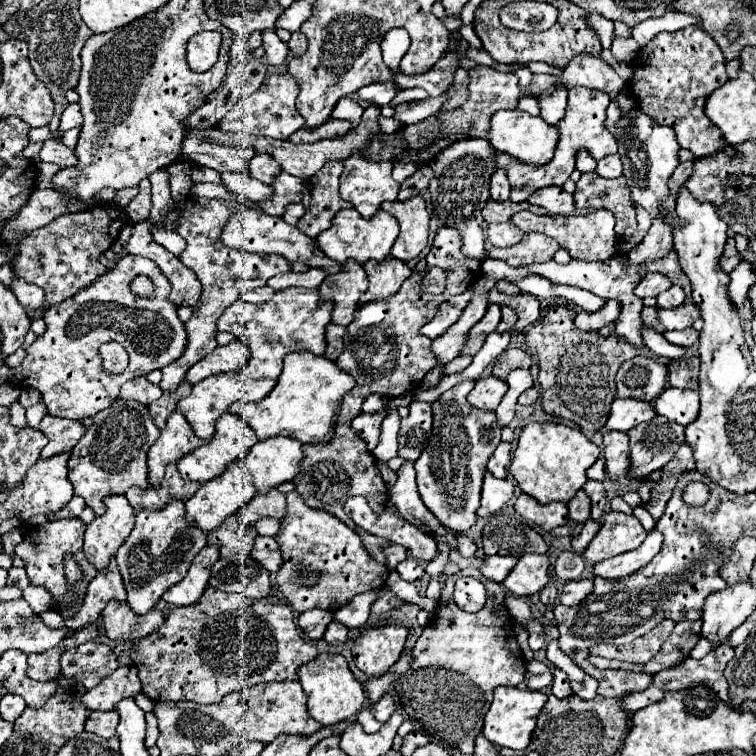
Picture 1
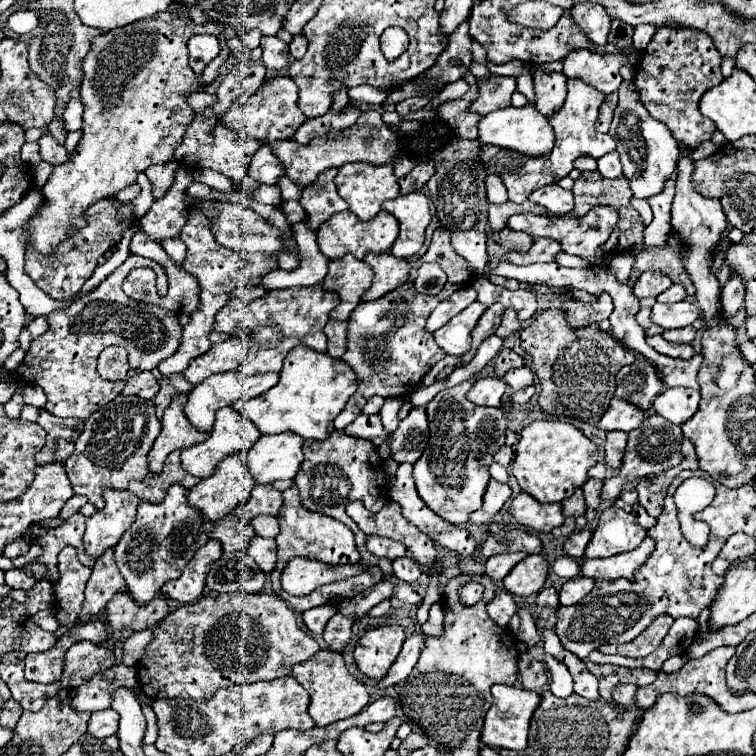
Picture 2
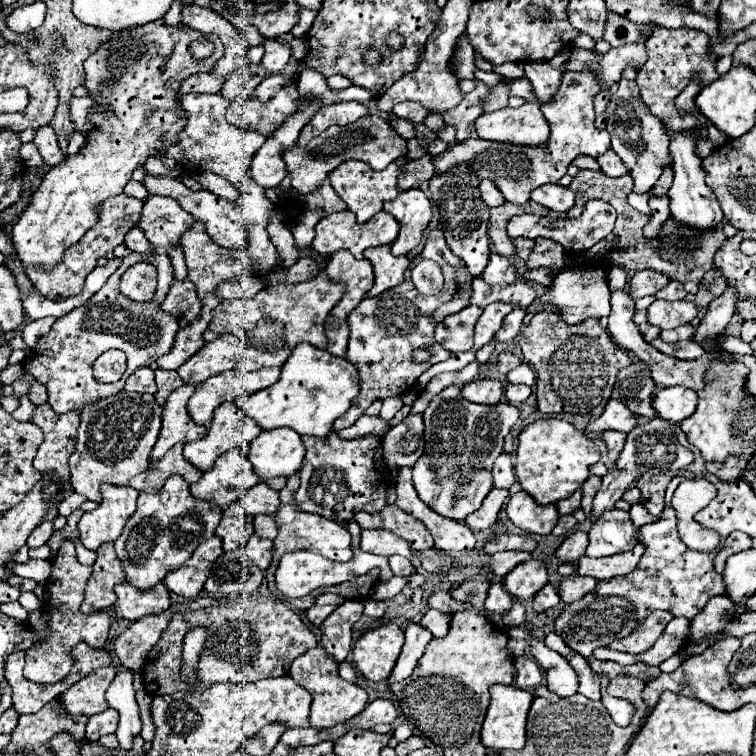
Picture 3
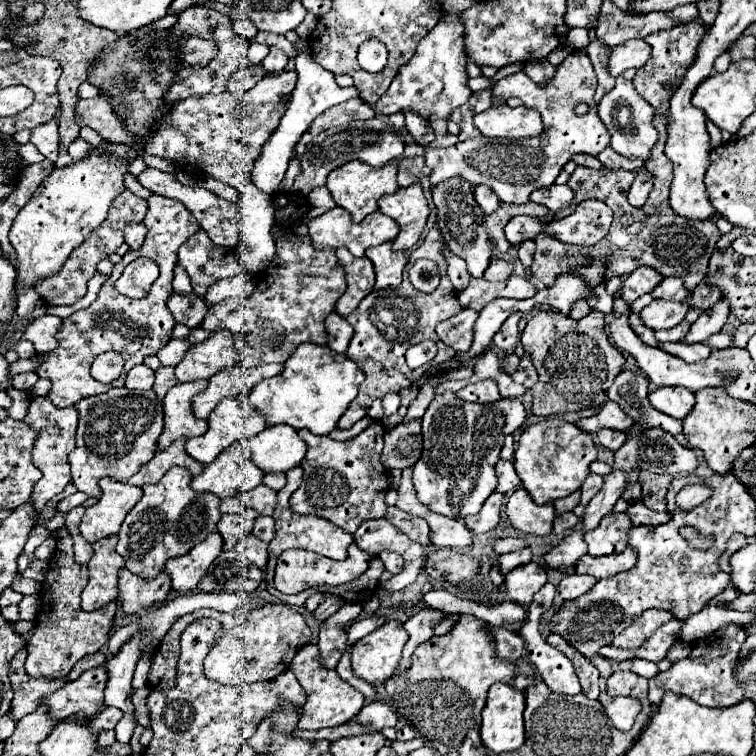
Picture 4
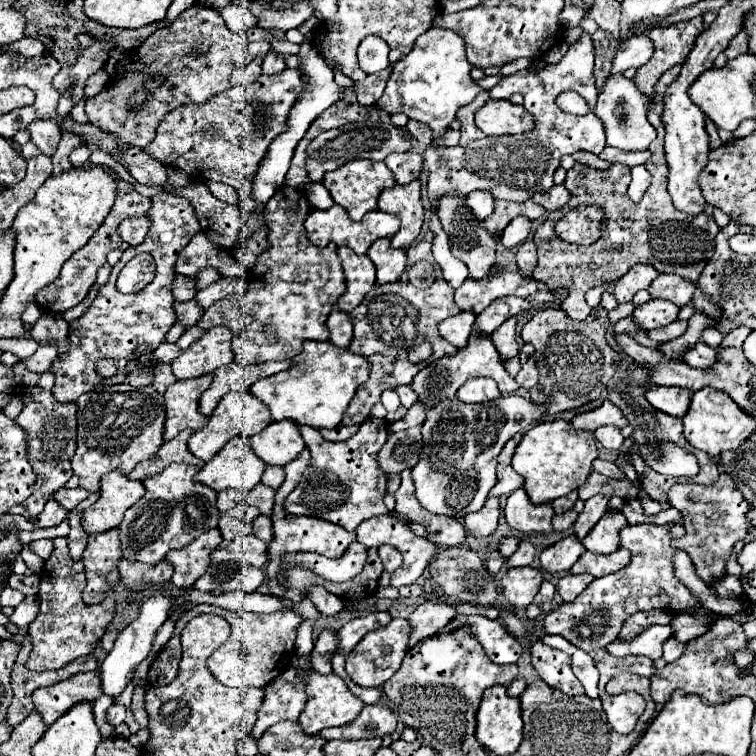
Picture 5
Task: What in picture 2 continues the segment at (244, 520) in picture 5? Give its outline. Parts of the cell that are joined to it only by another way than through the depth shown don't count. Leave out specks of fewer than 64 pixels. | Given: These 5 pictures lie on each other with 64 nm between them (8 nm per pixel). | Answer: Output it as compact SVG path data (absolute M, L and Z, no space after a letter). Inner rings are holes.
M232 514L220 518L216 528L210 532L210 538L220 540L224 554L246 550L252 536L254 536L252 524L246 524L246 522L242 522L240 518L236 518Z

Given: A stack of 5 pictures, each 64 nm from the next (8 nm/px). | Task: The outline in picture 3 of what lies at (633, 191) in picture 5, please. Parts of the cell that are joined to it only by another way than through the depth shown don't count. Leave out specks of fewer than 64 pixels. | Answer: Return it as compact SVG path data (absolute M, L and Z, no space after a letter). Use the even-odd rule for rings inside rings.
M630 192L628 196L628 204L644 214L650 214L650 206L648 206L648 200L650 200L650 194L638 194L638 192Z

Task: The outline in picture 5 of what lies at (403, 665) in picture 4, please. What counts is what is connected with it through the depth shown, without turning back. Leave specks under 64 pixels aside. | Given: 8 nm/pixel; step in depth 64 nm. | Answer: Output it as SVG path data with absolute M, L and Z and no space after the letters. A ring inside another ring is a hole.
M426 600L422 602L408 618L412 626L412 636L410 636L410 646L414 646L418 640L428 638L438 634L452 618L456 610L440 600Z

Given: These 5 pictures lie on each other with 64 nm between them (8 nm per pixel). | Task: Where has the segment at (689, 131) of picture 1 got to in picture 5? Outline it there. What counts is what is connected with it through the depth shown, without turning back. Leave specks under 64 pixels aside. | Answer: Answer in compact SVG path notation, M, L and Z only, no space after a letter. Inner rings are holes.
M696 16L692 20L684 20L684 22L676 22L672 26L652 30L648 36L654 40L656 50L654 50L652 58L648 60L648 64L644 64L638 70L638 74L634 76L636 86L646 96L652 96L654 94L654 84L662 76L662 72L672 68L674 64L684 62L684 58L688 56L688 52L694 46L696 36L702 30L704 30L702 16Z

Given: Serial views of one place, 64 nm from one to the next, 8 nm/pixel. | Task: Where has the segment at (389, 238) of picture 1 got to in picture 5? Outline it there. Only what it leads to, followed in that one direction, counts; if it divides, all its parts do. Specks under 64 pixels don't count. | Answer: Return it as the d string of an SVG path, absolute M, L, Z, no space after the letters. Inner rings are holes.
M334 204L328 210L312 210L304 222L304 228L308 232L310 242L316 246L326 246L326 244L334 242L338 246L350 246L356 254L366 254L374 240L392 236L400 228L400 218L386 214L382 210L374 210L374 212L368 212L368 216L364 216L360 222L354 222L354 220L350 220L350 216L344 212L342 206Z

